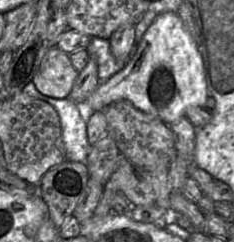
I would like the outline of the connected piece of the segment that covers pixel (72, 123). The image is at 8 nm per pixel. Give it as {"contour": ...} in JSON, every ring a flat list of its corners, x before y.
{"contour":[[33,82,25,85,22,91,30,97,48,102,57,111,62,128,66,161,85,162,91,145,87,133,88,121,85,119,82,107,69,97,54,98,43,95]]}

